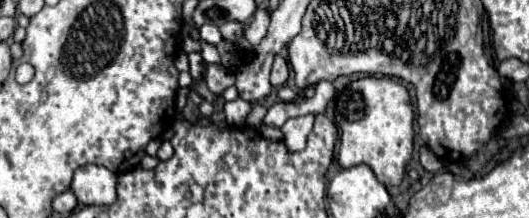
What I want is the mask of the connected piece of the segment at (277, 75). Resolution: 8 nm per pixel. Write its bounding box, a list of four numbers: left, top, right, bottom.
[271,55,289,87]

